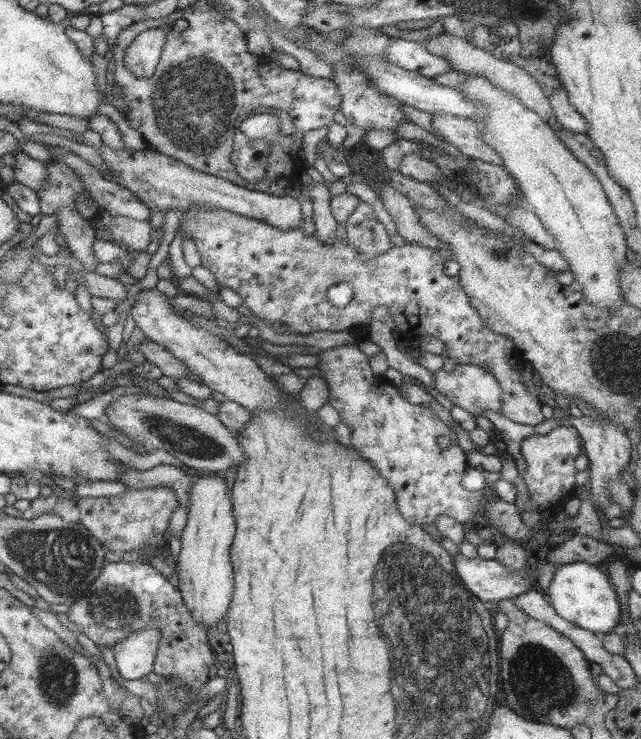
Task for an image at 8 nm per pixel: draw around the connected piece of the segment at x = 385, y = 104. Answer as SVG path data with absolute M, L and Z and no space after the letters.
M331 62L329 63L331 70L333 71L333 76L331 81L337 85L337 91L341 95L341 102L339 102L339 113L343 113L343 117L345 117L345 122L354 124L359 128L364 130L369 129L391 129L391 131L395 131L398 124L404 121L408 121L400 112L399 105L401 104L399 100L395 100L395 98L391 98L391 96L385 96L385 94L381 94L377 88L371 88L369 86L369 82L367 82L367 78L365 78L365 74L363 72L359 72L355 66L349 66L349 64L345 65L343 62Z

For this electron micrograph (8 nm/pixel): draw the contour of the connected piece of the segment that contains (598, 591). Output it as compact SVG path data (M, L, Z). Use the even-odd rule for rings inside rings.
M585 561L562 564L555 569L549 582L547 593L543 593L555 612L580 629L601 635L611 631L619 622L619 604L617 595L607 576Z

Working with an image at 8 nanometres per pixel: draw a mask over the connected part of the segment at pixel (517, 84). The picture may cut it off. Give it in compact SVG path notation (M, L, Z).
M445 32L430 38L425 38L423 44L425 44L427 52L447 59L448 64L451 64L453 70L461 74L477 73L477 75L483 75L483 77L493 82L493 85L501 87L501 89L507 91L507 93L513 93L513 95L519 99L522 106L539 114L541 119L545 119L545 122L551 119L555 124L558 124L556 116L553 115L548 98L543 95L539 85L535 82L535 79L525 72L525 70L517 67L517 65L504 60L503 58L496 58L487 51L472 46L465 39L454 37Z

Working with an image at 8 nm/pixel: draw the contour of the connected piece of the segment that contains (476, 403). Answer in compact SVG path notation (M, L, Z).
M457 364L452 372L442 368L431 373L434 376L433 388L445 396L452 405L476 416L489 410L499 413L501 390L489 372L475 364Z

